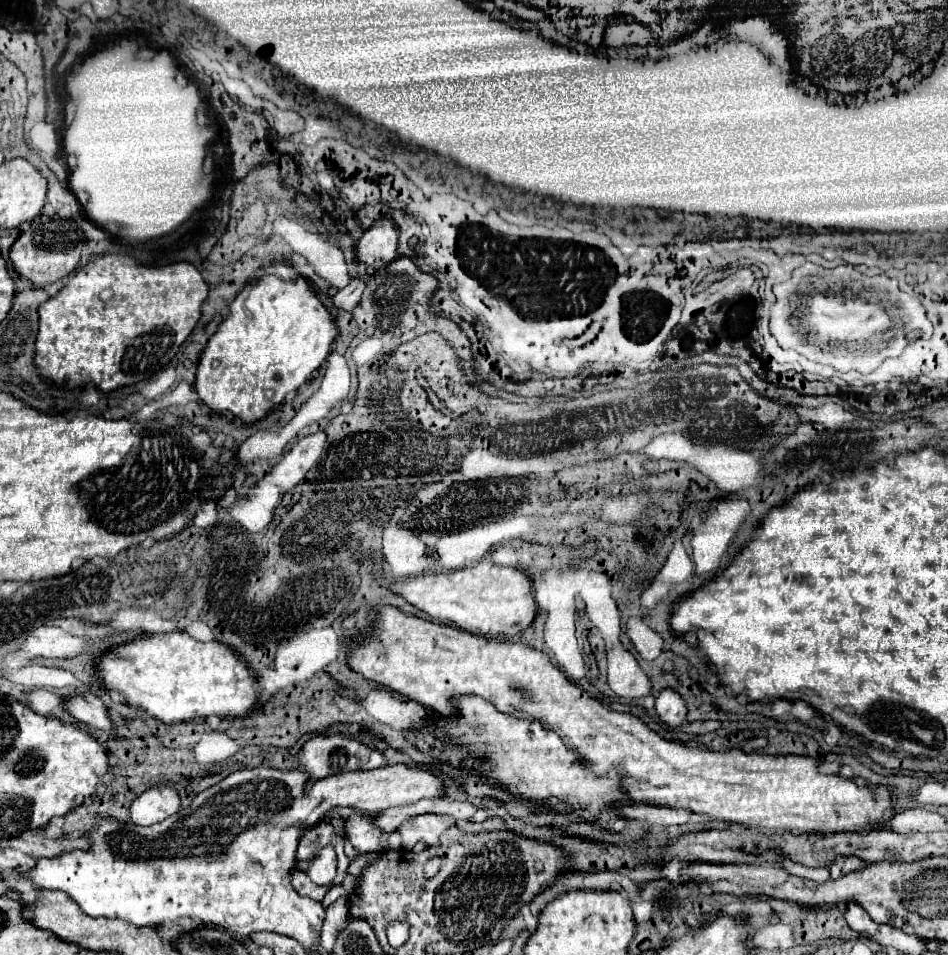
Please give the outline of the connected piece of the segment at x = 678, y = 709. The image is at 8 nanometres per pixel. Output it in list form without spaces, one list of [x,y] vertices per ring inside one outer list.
[[[664,689],[658,693],[656,697],[656,703],[654,703],[654,709],[658,713],[658,717],[670,725],[670,727],[678,727],[680,723],[686,721],[686,703],[684,699],[672,691],[672,689]]]

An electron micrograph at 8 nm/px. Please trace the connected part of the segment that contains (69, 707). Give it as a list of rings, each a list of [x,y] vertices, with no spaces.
[[[86,691],[84,695],[72,695],[72,697],[66,697],[66,711],[86,723],[88,727],[92,729],[110,729],[112,727],[112,721],[106,713],[106,707],[102,703],[102,699],[98,695],[94,695],[92,691]]]

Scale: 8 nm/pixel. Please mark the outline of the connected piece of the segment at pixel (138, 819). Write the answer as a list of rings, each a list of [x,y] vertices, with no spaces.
[[[158,785],[144,791],[130,805],[130,821],[136,825],[154,825],[178,813],[180,797],[170,785]]]

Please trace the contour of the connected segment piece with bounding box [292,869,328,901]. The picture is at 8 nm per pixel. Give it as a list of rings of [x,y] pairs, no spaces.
[[[296,869],[296,871],[292,873],[292,887],[296,889],[298,895],[310,897],[310,899],[316,899],[316,901],[322,901],[322,897],[324,897],[326,891],[328,891],[326,885],[316,885],[316,883],[312,883],[310,877],[308,877],[304,871],[300,871],[300,869]]]

